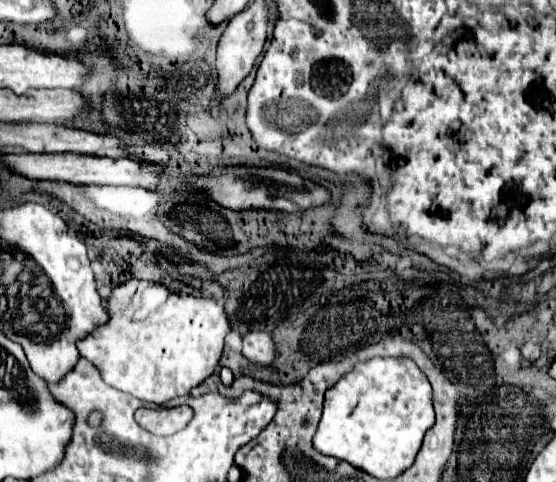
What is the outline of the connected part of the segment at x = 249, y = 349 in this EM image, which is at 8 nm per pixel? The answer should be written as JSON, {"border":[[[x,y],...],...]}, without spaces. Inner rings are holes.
{"border":[[[251,331],[243,337],[243,355],[261,367],[273,367],[277,351],[275,343],[265,331]]]}

